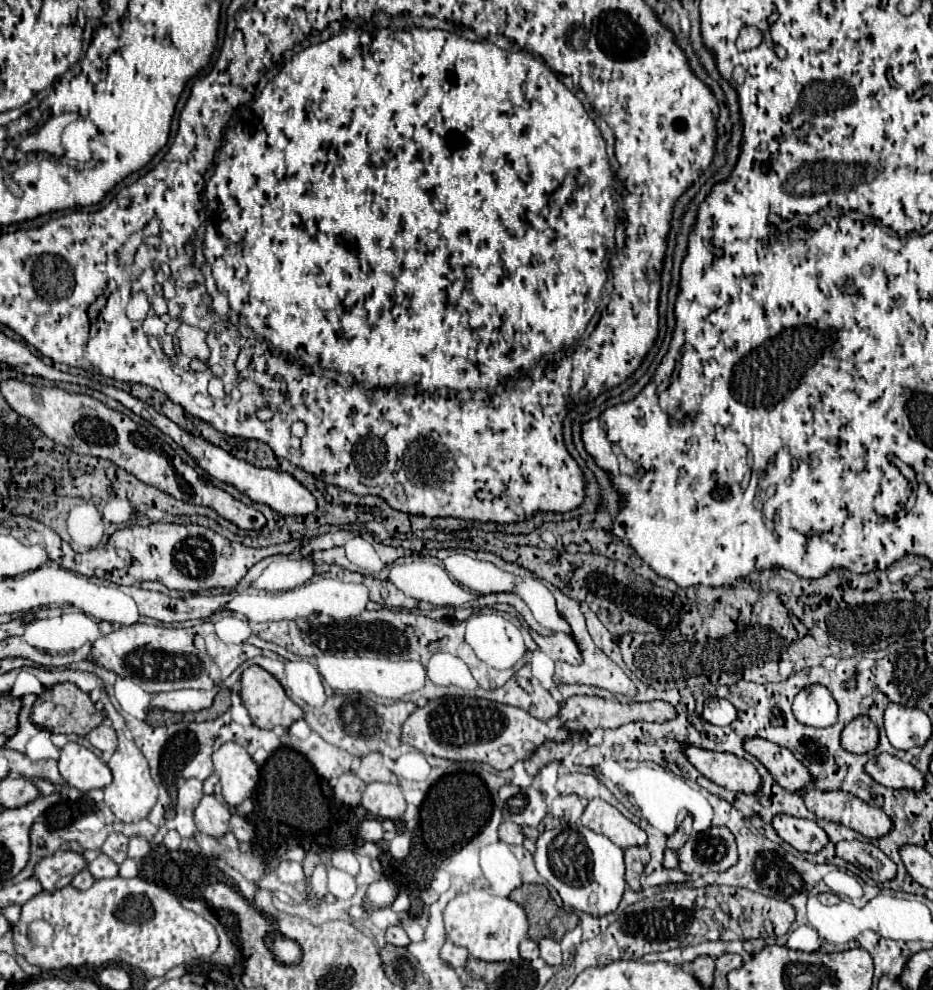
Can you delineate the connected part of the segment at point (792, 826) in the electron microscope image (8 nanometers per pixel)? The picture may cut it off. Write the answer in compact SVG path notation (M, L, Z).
M777 814L773 818L773 828L787 844L799 852L819 852L829 842L825 830L813 820Z

